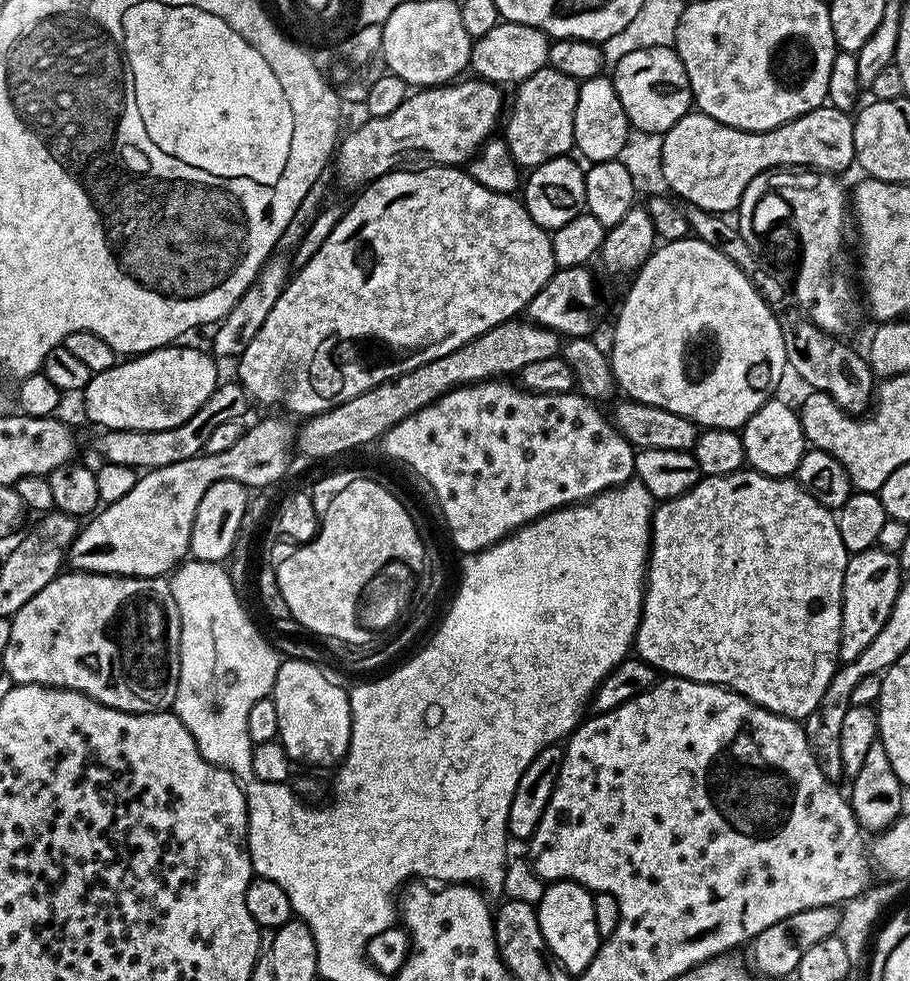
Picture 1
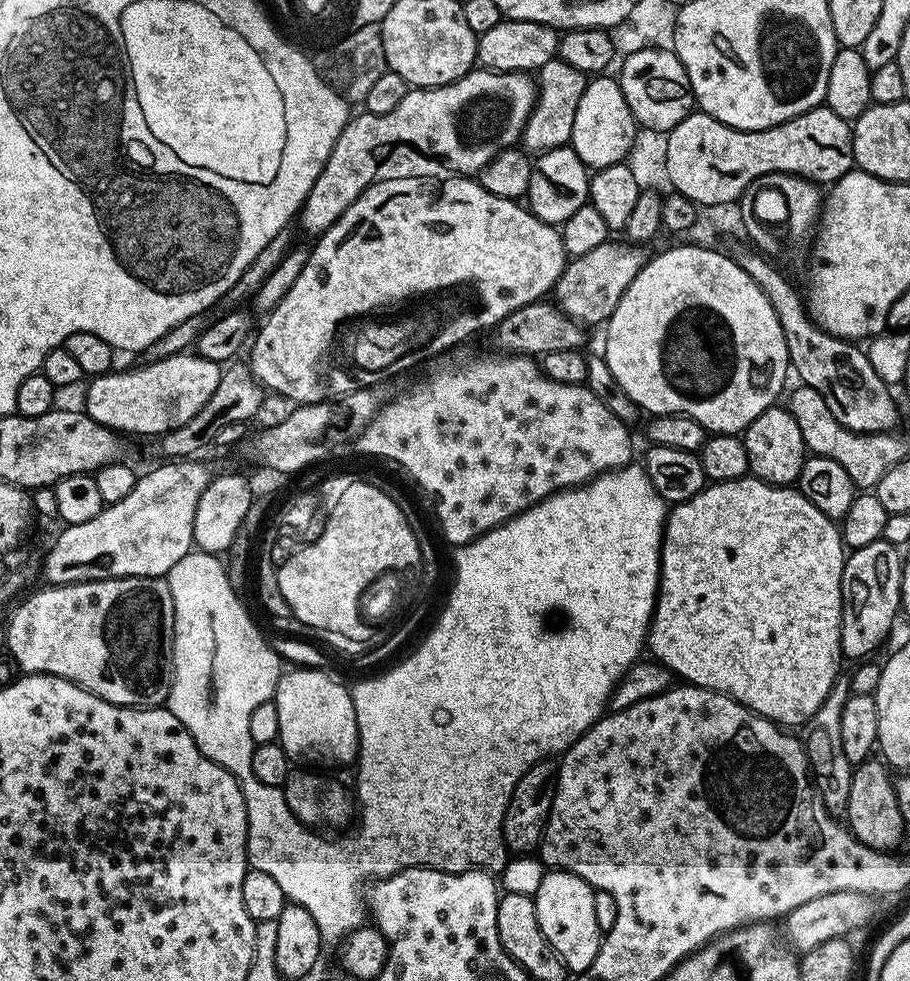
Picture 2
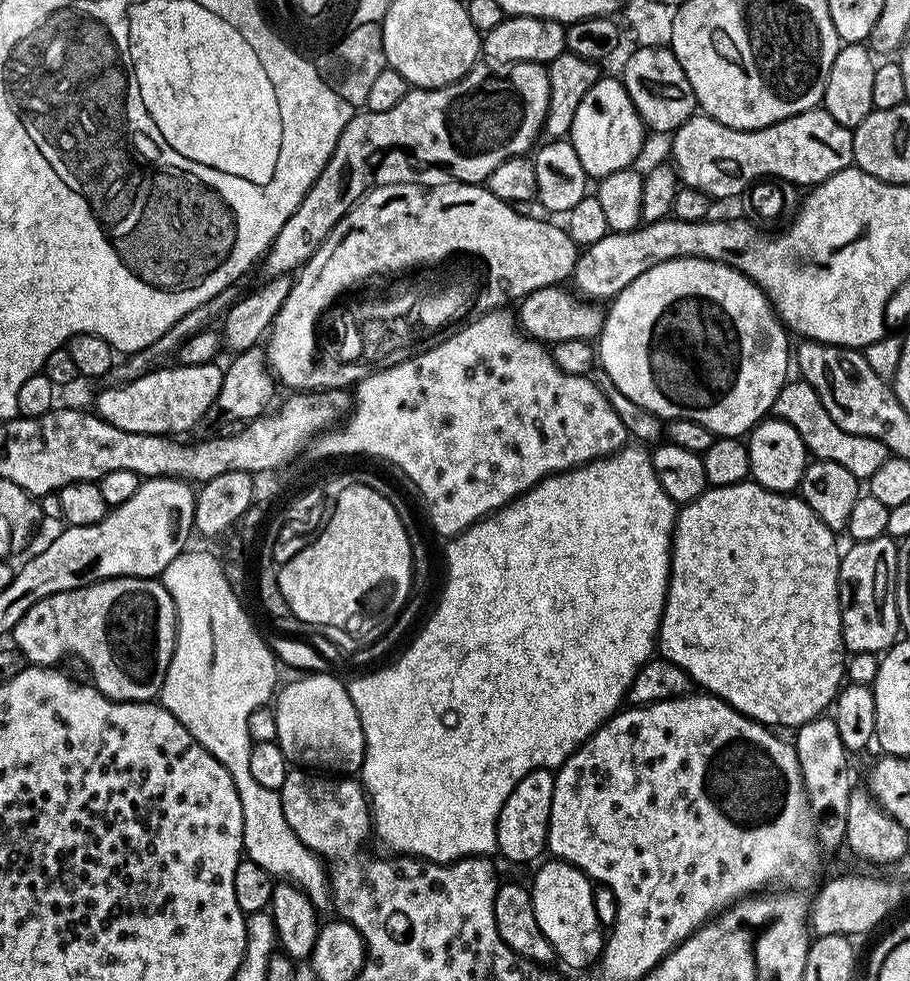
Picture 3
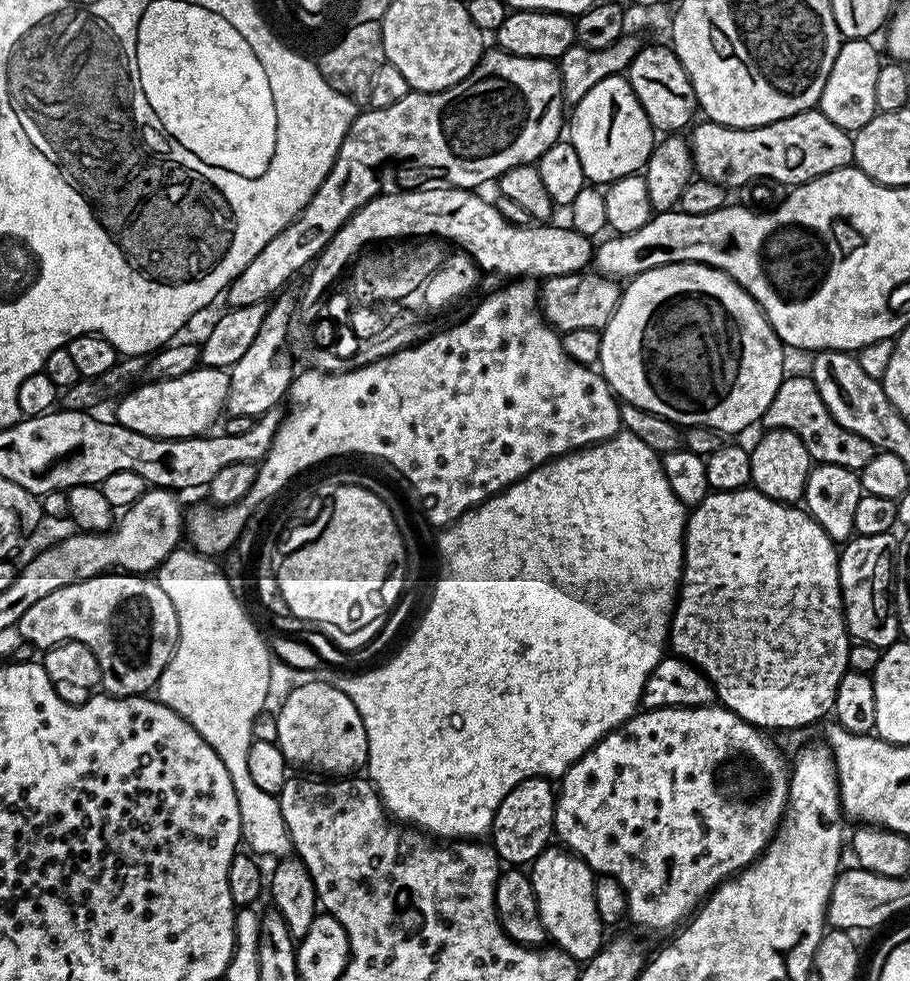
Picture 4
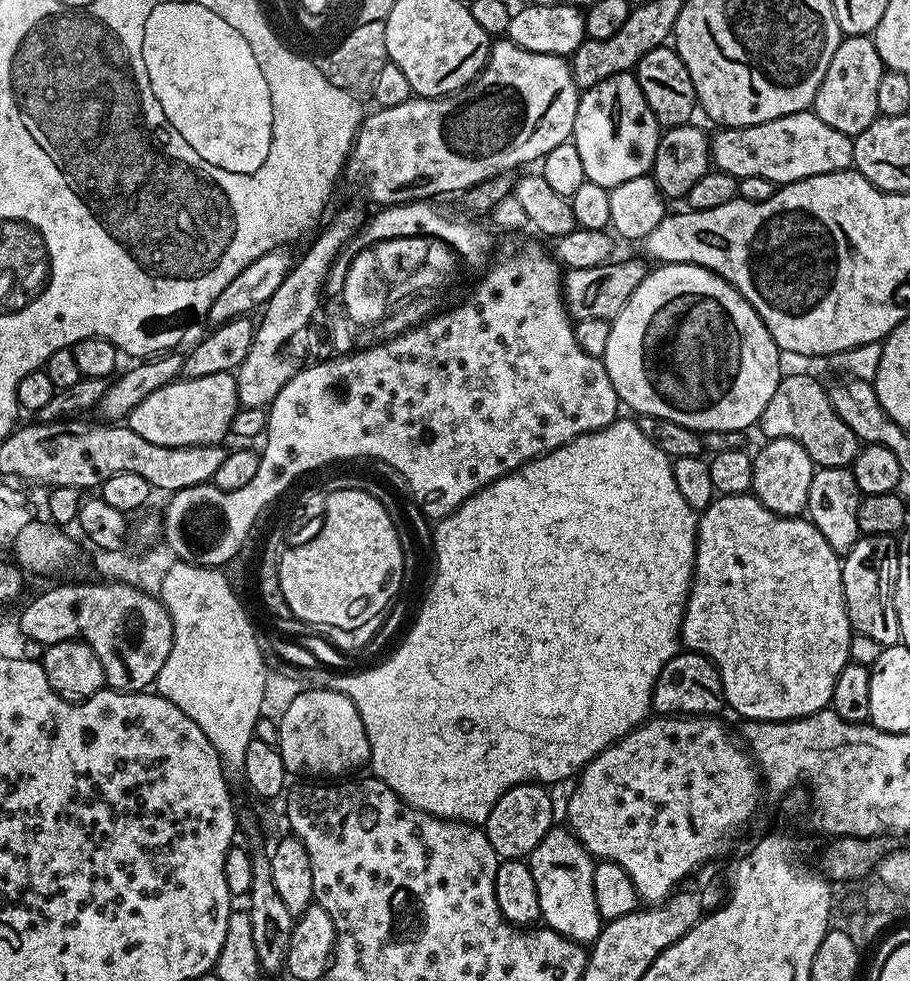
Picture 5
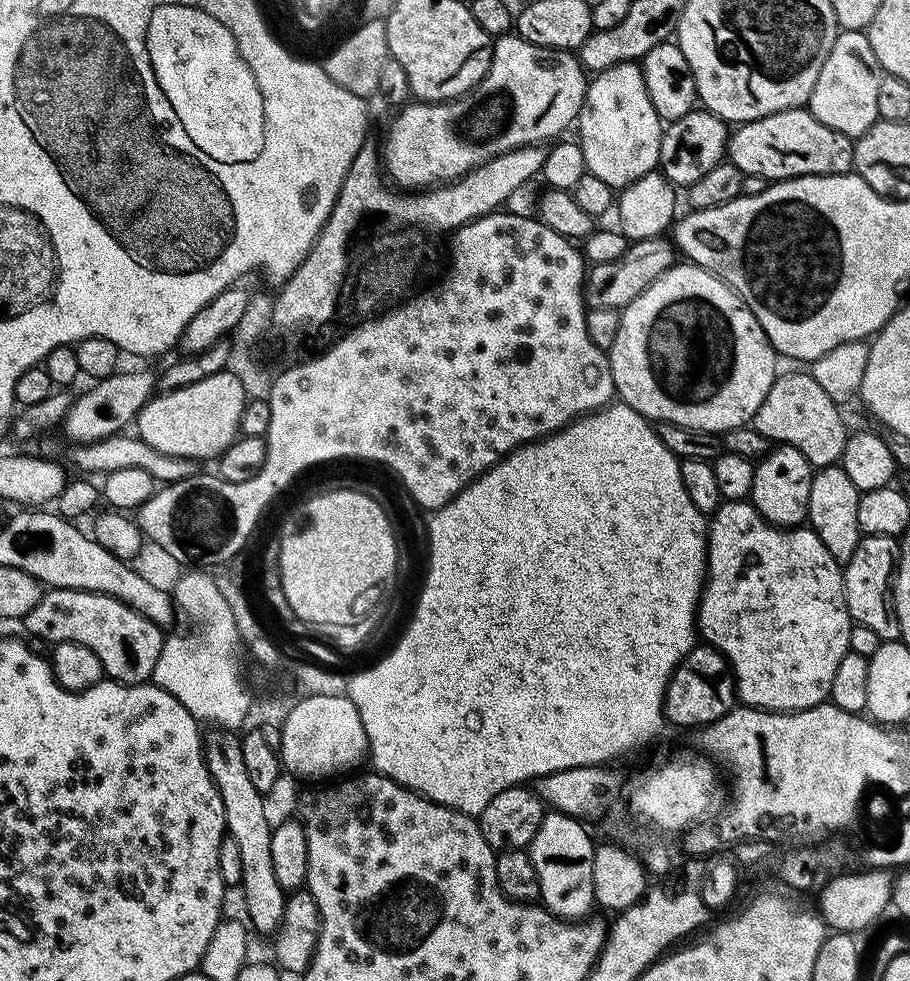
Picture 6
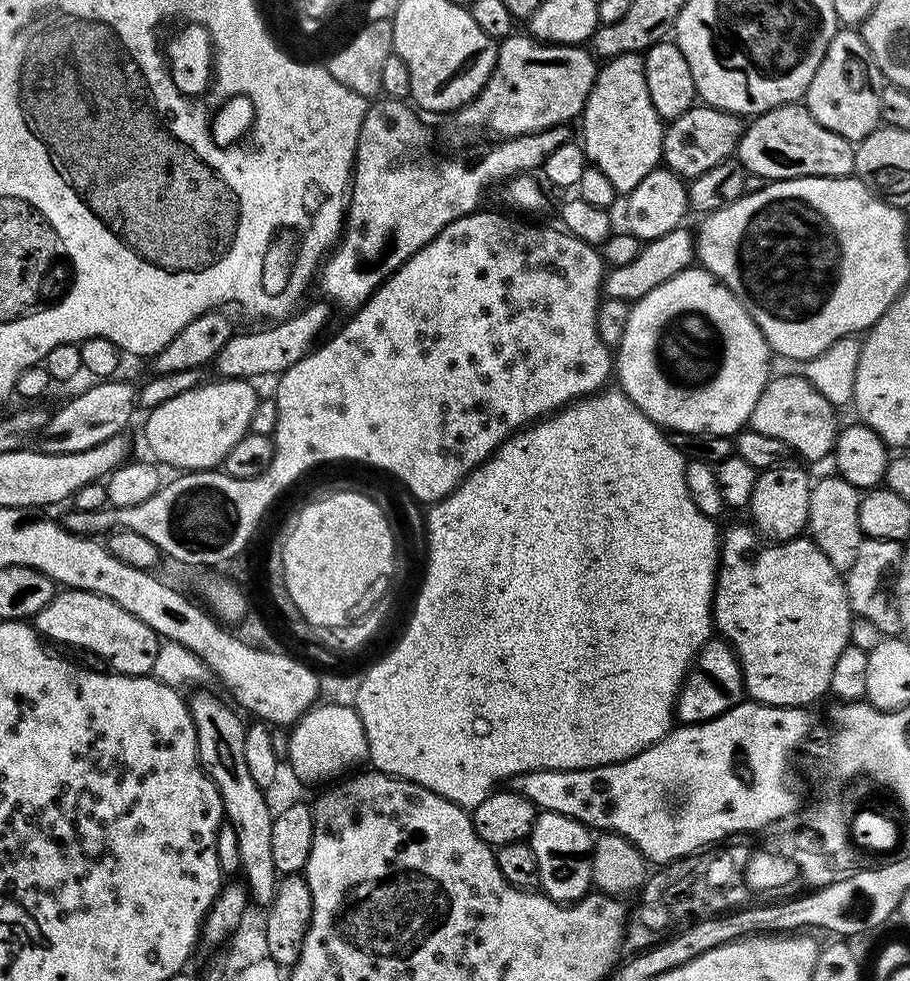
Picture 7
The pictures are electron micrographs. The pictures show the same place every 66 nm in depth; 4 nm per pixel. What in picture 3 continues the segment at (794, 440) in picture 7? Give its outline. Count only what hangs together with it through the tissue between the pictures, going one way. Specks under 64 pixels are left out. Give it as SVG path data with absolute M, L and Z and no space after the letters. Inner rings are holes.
M792 378L785 383L778 398L774 398L771 415L782 422L790 422L790 426L798 430L798 438L802 438L815 459L838 462L838 466L846 466L846 470L850 470L850 474L854 474L858 481L868 481L878 470L878 466L882 466L882 462L889 458L888 447L882 442L842 430L842 426L838 426L838 422L834 422L830 414L826 414L822 398L818 398L818 394L802 378Z

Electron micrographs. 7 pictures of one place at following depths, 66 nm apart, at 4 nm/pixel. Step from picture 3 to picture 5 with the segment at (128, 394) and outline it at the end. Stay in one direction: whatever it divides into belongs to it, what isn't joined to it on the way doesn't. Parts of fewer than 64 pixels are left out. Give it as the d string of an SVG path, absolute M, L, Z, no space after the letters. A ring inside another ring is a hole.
M231 372L222 374L206 374L206 378L190 378L189 380L179 378L171 384L156 389L152 394L142 398L138 406L126 418L127 427L134 430L134 434L146 438L146 442L154 442L157 446L206 446L207 444L220 444L223 436L229 435L231 420L238 409L236 399L236 377Z

